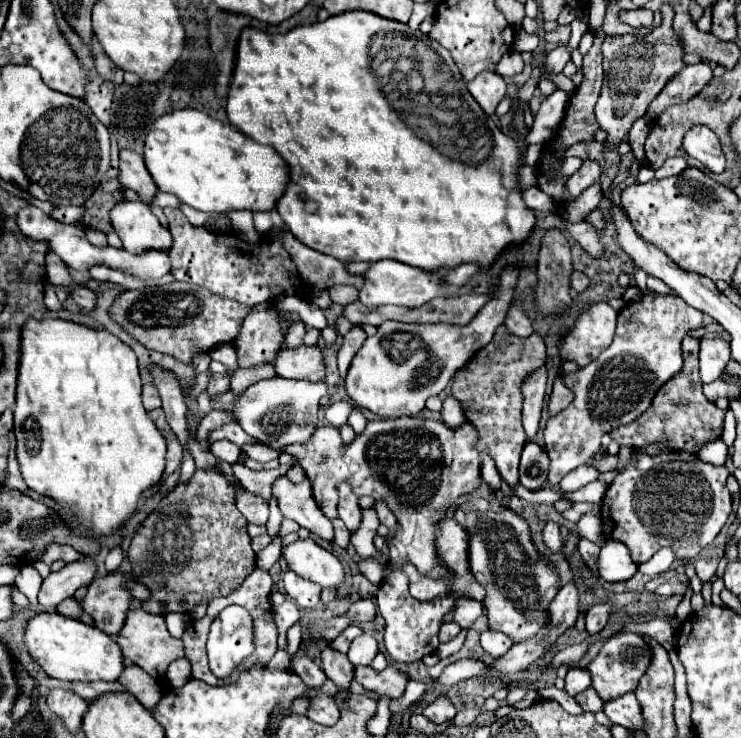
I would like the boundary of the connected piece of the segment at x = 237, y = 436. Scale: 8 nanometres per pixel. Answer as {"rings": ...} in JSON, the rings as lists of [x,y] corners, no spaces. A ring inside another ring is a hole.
{"rings":[[[226,424],[226,426],[222,426],[222,428],[218,428],[218,430],[214,430],[214,432],[210,434],[210,442],[222,440],[222,438],[234,442],[234,444],[240,446],[240,448],[246,446],[246,444],[260,444],[260,440],[252,438],[250,434],[246,434],[238,424]]]}

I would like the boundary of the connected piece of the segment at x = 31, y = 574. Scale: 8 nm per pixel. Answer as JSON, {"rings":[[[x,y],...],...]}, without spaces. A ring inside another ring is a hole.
{"rings":[[[26,564],[16,576],[14,584],[29,599],[30,603],[35,605],[38,603],[37,597],[42,580],[37,570],[31,564]]]}

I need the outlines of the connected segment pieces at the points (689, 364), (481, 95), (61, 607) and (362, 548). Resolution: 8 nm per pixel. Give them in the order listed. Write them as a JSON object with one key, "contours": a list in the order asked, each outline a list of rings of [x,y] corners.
{"contours":[[[[686,336],[682,342],[684,350],[684,370],[668,382],[668,386],[660,388],[656,394],[656,402],[634,422],[616,428],[610,432],[610,438],[616,440],[620,446],[644,446],[658,440],[668,440],[668,446],[678,452],[696,452],[702,444],[720,438],[722,424],[724,424],[724,410],[720,410],[714,402],[710,402],[702,394],[702,380],[698,376],[698,346],[700,340]]],[[[480,72],[474,80],[468,82],[468,90],[474,96],[474,100],[480,104],[480,108],[492,116],[500,100],[506,96],[506,80],[496,72]]],[[[66,598],[64,602],[60,602],[56,610],[58,610],[60,614],[68,616],[68,618],[74,618],[74,620],[80,620],[80,622],[86,622],[86,624],[92,624],[92,618],[80,608],[78,600],[74,600],[74,598]]],[[[374,508],[362,510],[362,522],[360,522],[358,530],[352,532],[352,538],[350,538],[352,546],[356,548],[356,552],[362,558],[374,558],[378,554],[378,550],[374,546],[378,526],[380,526],[380,522],[378,522],[378,516],[376,516],[376,510]]]]}

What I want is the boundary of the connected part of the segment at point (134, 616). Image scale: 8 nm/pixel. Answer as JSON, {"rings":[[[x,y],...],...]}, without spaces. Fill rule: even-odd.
{"rings":[[[134,608],[128,612],[126,624],[122,632],[116,638],[118,646],[122,648],[124,658],[132,660],[132,664],[138,664],[142,670],[150,670],[152,677],[161,677],[161,673],[166,673],[168,665],[178,657],[184,656],[184,646],[181,639],[172,638],[166,628],[166,620],[160,614],[150,614],[142,608]]]}

